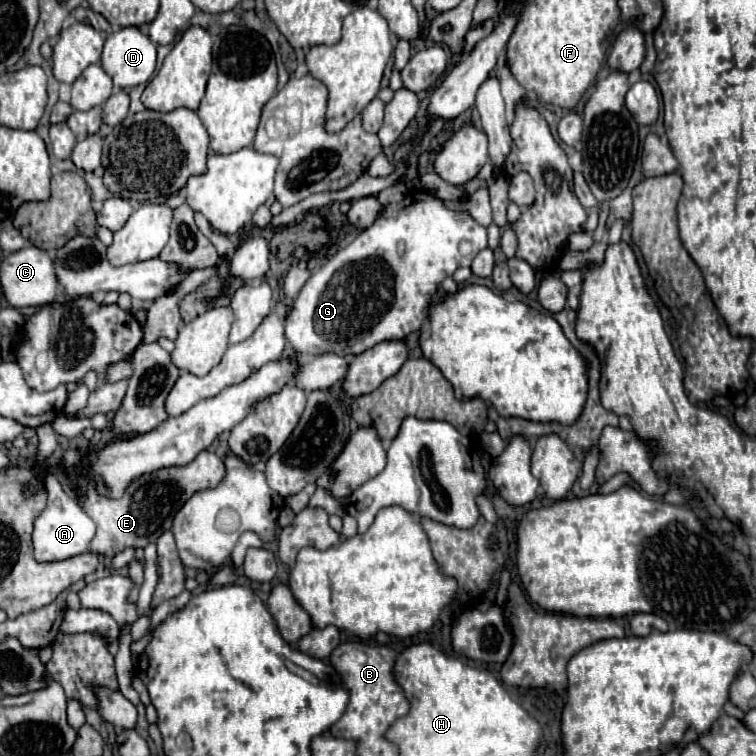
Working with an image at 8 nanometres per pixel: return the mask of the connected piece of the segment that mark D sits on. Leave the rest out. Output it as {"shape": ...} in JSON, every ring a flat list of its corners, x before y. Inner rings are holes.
{"shape":[[135,26,121,28,121,30,113,32,111,36,107,36,105,48,103,48,103,54,101,54,101,66,111,76,115,88,139,86,139,84,145,84,155,72,157,48,149,40,149,36,143,34,139,28,135,28]]}

